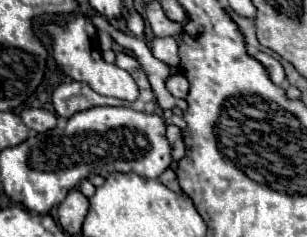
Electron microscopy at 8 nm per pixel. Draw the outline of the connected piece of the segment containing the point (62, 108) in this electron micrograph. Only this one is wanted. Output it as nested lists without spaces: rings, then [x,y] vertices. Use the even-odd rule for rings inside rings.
[[[68,82],[68,84],[60,84],[54,90],[52,96],[52,104],[58,116],[62,118],[70,118],[76,112],[94,108],[94,106],[116,106],[116,102],[108,102],[104,100],[100,94],[92,92],[92,88],[86,82]]]

